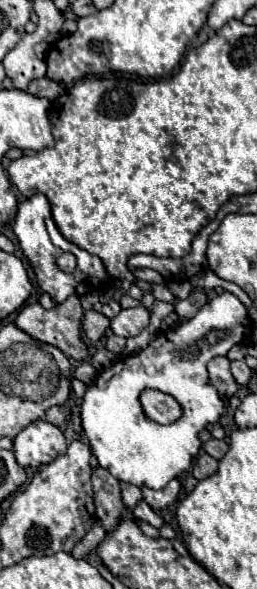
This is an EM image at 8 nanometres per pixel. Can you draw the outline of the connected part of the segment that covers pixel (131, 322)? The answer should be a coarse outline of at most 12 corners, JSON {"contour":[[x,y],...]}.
{"contour":[[145,307],[123,309],[111,319],[119,337],[139,335],[149,325]]}

